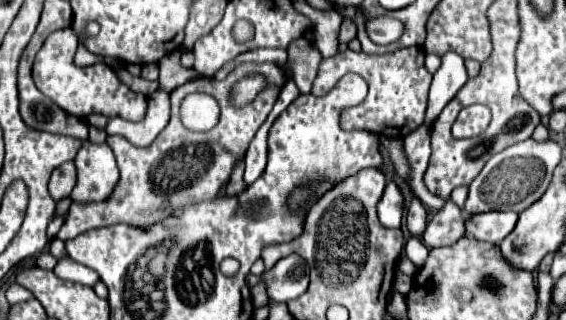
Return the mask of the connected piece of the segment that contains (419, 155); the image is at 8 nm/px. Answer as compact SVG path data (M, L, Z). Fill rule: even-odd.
M420 125L414 133L404 137L404 155L406 155L406 161L410 165L412 193L416 197L420 197L420 201L424 205L438 211L444 205L446 199L434 197L434 193L428 193L428 189L426 189L424 181L422 181L424 169L428 167L428 157L430 157L430 127Z

